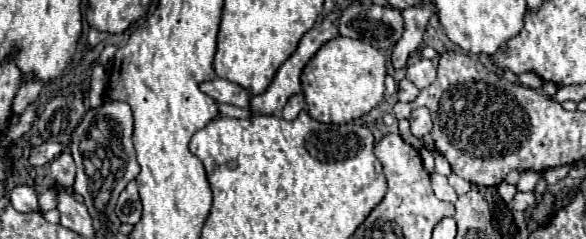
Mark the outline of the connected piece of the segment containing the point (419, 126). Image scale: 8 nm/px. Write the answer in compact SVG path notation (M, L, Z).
M426 107L414 109L408 121L410 121L412 133L424 141L426 149L430 149L430 151L432 151L432 149L434 149L434 145L432 145L432 141L428 139L430 131L432 131L432 119L430 119L430 113L428 113L428 109L426 109Z

